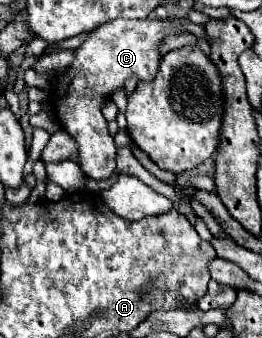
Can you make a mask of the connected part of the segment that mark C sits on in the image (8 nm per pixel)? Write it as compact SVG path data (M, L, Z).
M147 17L147 19L115 19L109 23L99 25L95 31L89 33L89 37L85 39L85 43L75 49L75 59L73 63L67 67L65 71L65 79L59 81L53 89L53 107L55 107L55 117L59 121L59 125L63 129L67 129L67 133L73 135L73 139L77 139L79 145L79 163L81 169L85 171L87 177L91 179L109 179L115 173L115 145L113 145L113 137L107 131L107 121L101 113L103 103L107 101L107 97L121 89L125 85L127 79L137 79L137 81L153 81L161 63L161 43L167 35L183 35L187 33L179 23L179 19L155 19L155 17Z

